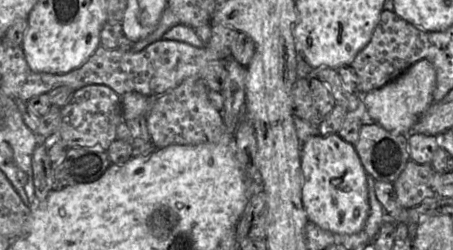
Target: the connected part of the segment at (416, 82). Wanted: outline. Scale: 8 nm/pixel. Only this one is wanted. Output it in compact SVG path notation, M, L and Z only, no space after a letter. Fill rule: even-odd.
M424 58L410 66L393 81L379 89L363 94L367 118L392 133L409 134L434 102L436 71L433 64Z

